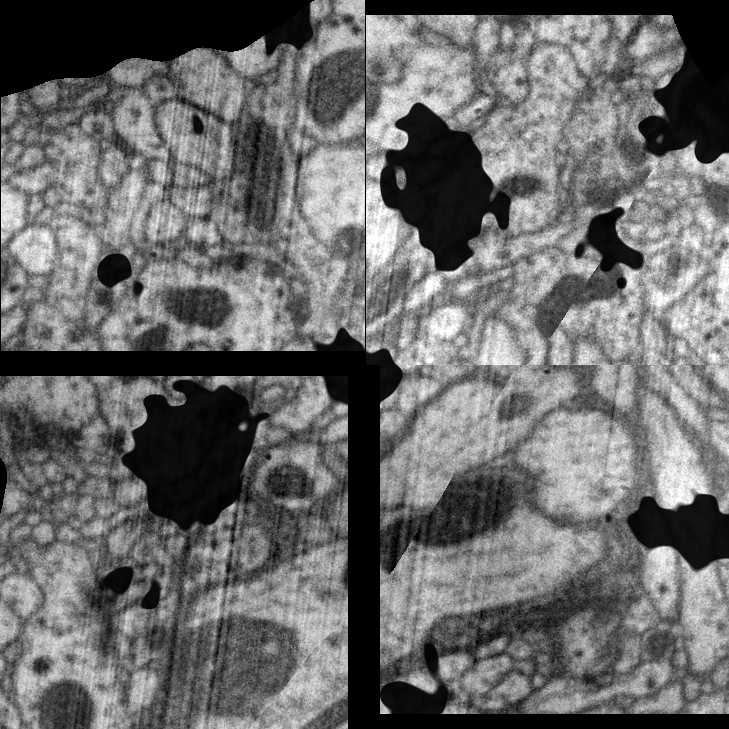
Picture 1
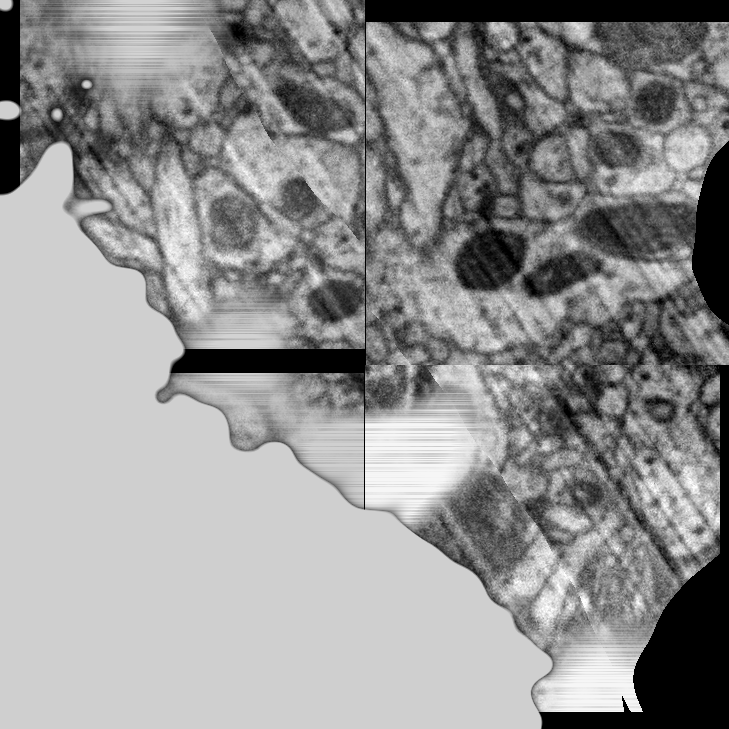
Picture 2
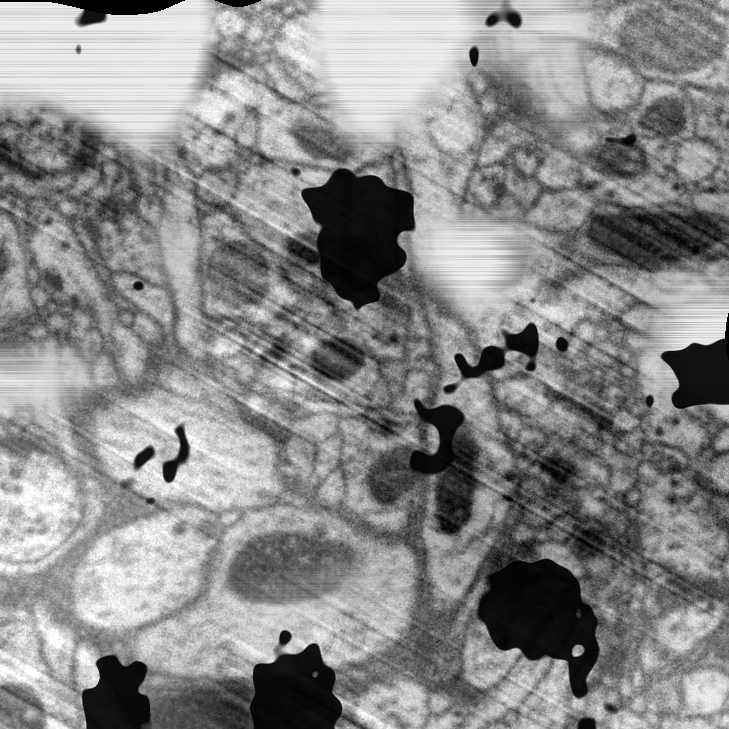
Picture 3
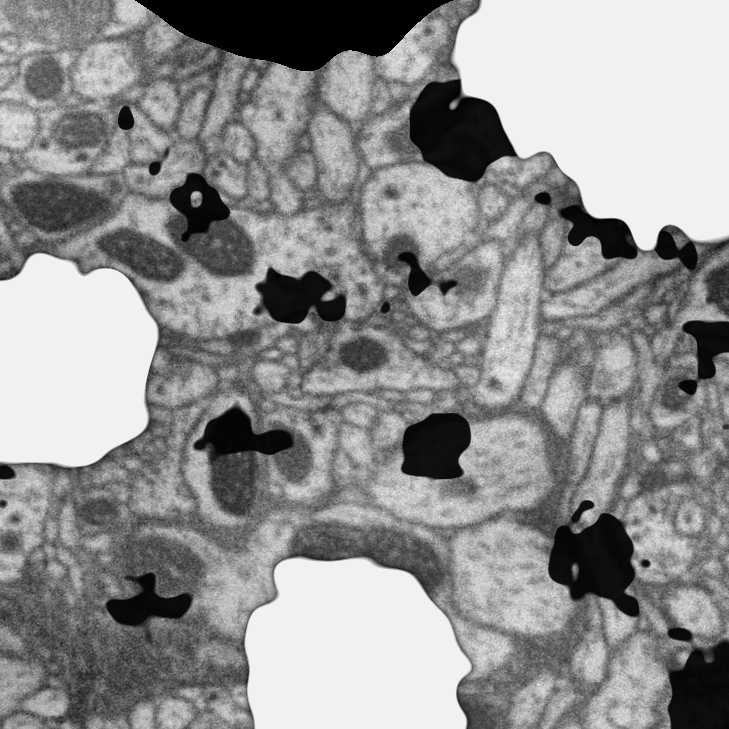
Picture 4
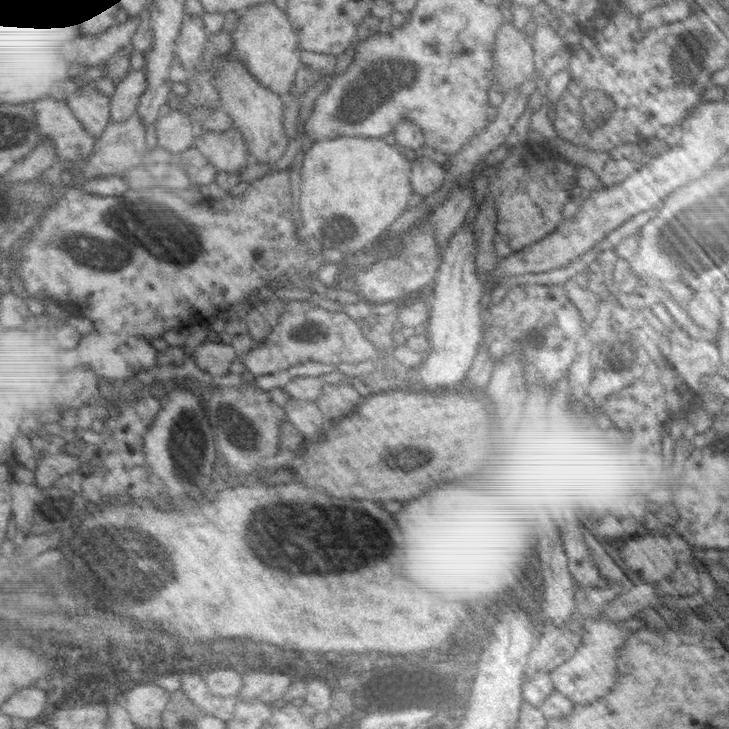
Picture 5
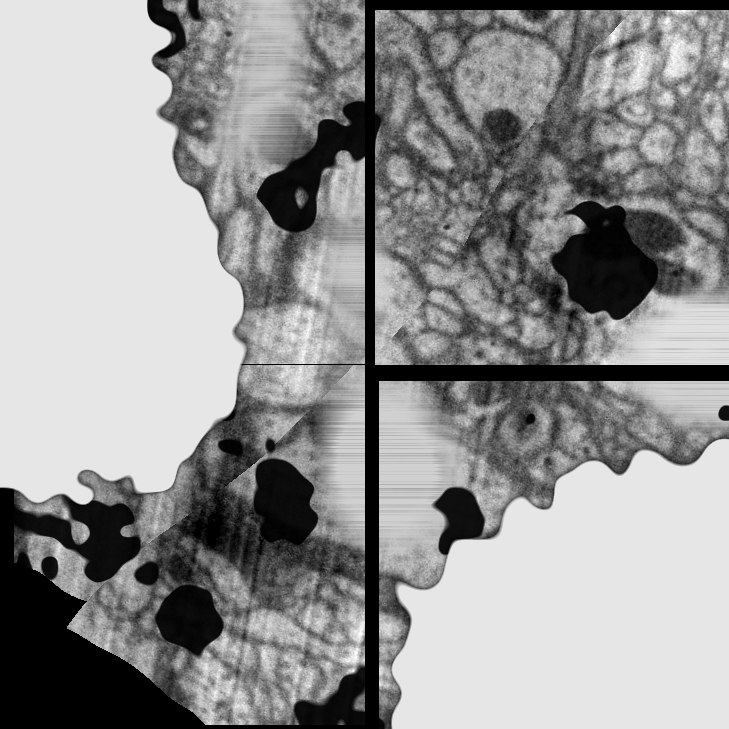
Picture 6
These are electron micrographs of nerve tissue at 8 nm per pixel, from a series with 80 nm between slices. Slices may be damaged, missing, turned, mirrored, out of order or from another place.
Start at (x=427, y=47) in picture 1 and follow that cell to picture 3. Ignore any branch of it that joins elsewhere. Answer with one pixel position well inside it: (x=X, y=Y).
(x=323, y=137)

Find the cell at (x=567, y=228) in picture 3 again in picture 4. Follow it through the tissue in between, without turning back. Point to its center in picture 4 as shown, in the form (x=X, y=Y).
(x=185, y=160)

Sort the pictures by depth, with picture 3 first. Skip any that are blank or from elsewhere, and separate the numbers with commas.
3, 2, 4, 5, 6, 1

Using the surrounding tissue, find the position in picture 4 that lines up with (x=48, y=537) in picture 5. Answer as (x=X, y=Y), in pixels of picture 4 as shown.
(x=86, y=540)

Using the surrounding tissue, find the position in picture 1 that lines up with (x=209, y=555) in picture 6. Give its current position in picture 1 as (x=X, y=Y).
(x=627, y=628)

